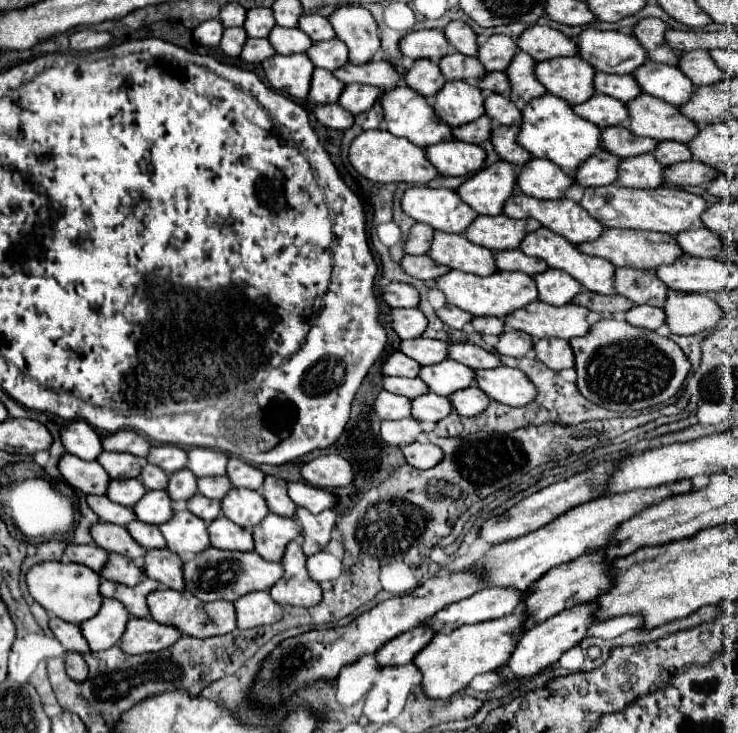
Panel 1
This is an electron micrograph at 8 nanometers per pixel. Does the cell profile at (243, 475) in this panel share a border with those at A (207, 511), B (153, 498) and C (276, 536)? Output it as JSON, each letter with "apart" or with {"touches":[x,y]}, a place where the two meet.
{"A":"apart","B":"apart","C":"apart"}

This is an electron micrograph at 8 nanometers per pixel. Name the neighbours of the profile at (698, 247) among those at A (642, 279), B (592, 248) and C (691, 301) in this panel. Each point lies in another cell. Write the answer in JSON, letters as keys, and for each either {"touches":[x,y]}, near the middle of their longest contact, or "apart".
{"A":"apart","B":{"touches":[679,245]},"C":"apart"}

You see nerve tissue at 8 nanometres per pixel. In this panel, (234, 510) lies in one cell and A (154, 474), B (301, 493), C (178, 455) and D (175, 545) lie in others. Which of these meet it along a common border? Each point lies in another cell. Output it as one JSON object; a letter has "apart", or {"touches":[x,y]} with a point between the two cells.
{"A":"apart","B":"apart","C":"apart","D":"apart"}

